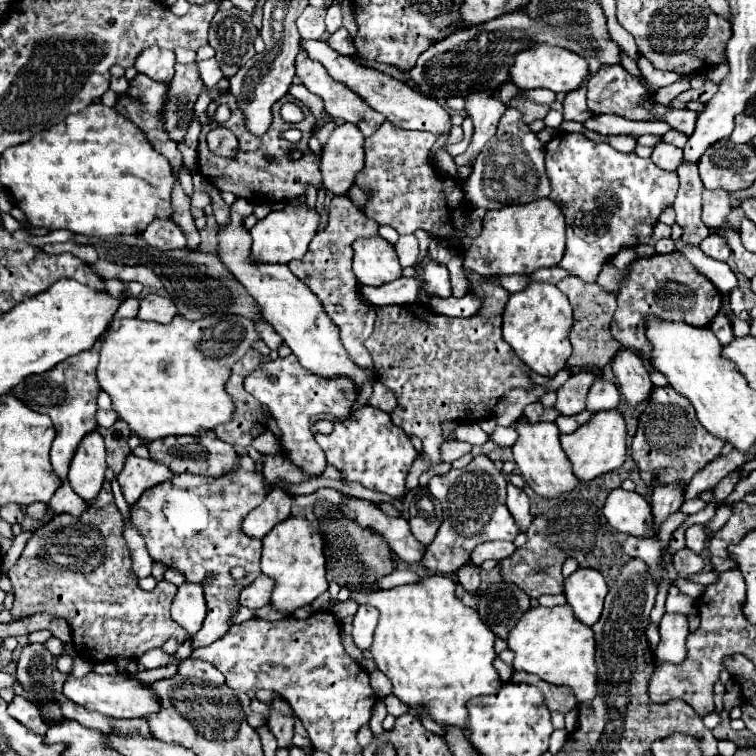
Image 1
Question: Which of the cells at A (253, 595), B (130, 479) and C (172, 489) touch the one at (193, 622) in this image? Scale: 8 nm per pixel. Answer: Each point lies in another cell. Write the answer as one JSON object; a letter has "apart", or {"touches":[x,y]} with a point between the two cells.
{"A":"apart","B":"apart","C":{"touches":[205,603]}}

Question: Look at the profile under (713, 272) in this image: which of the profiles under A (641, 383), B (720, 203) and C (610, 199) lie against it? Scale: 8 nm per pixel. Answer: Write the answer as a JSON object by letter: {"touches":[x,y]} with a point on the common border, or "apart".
{"A":"apart","B":"apart","C":"apart"}

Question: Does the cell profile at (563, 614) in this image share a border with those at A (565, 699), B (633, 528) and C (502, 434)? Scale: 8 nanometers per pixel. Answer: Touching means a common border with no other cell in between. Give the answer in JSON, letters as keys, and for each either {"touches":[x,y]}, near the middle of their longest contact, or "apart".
{"A":{"touches":[550,683]},"B":"apart","C":"apart"}

